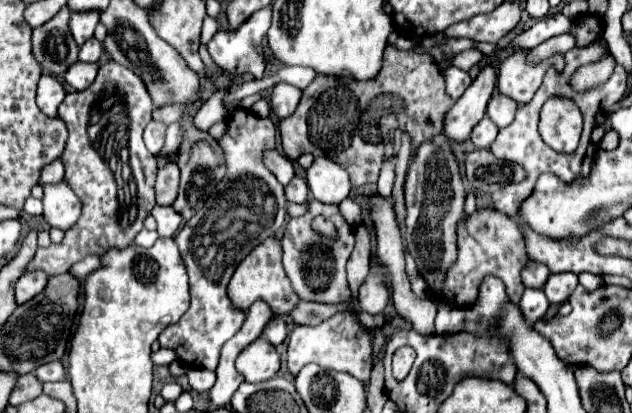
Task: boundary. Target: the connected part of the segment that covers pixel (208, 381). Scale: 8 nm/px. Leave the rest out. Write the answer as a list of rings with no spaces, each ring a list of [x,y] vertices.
[[[188,368],[186,376],[188,376],[190,388],[196,392],[208,392],[216,382],[216,374],[206,368]]]

